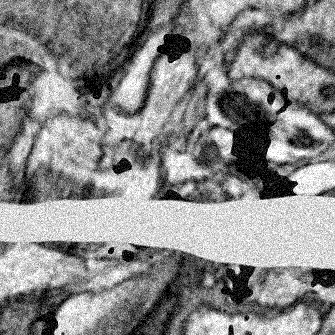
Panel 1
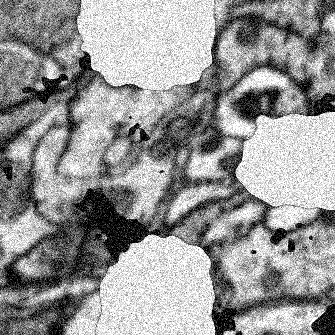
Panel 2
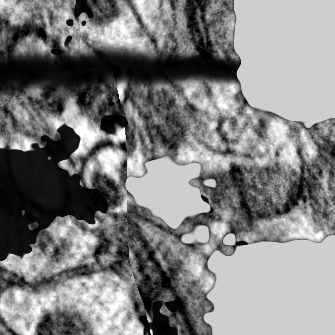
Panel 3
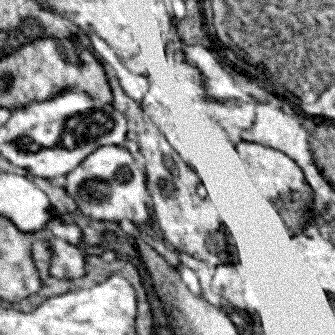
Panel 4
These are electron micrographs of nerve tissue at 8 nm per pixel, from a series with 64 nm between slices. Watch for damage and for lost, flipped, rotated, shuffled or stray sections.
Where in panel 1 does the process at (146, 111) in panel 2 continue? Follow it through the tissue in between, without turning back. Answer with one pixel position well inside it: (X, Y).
(168, 86)

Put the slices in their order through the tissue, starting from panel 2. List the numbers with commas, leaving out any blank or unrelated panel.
2, 3, 1, 4

